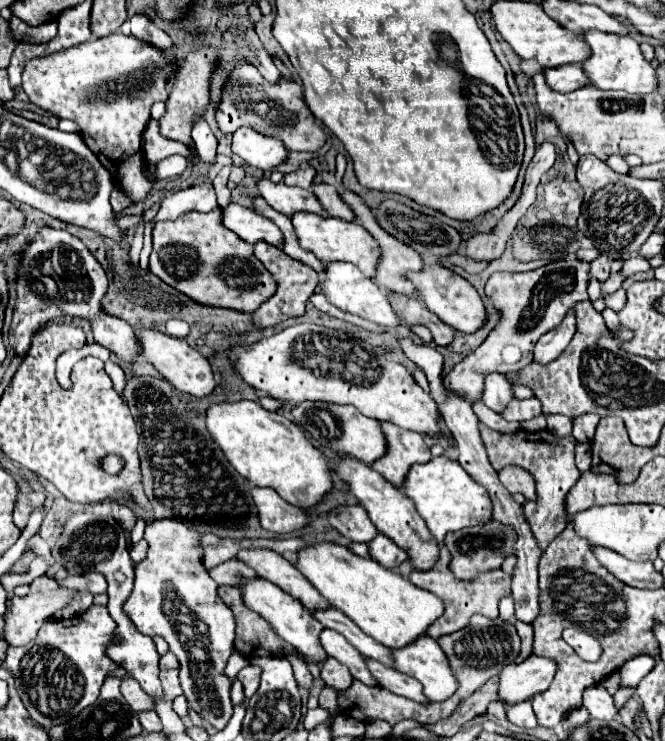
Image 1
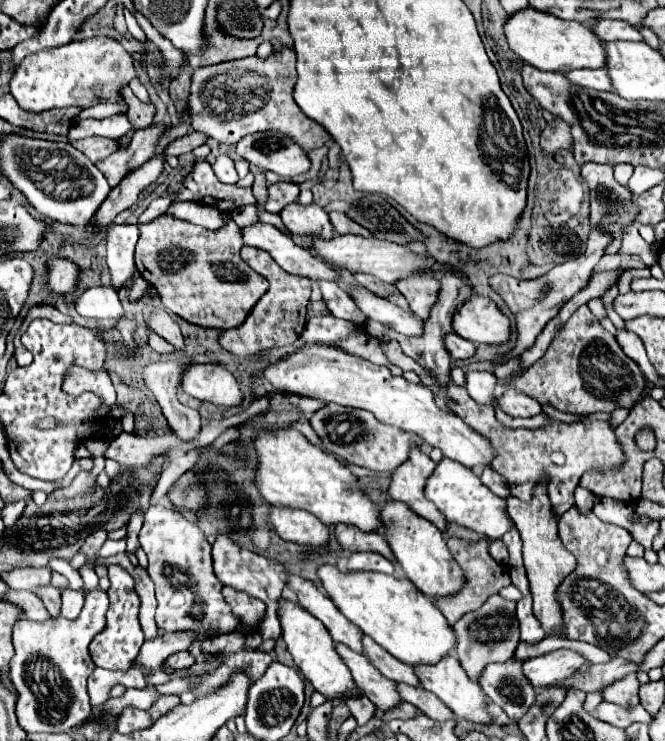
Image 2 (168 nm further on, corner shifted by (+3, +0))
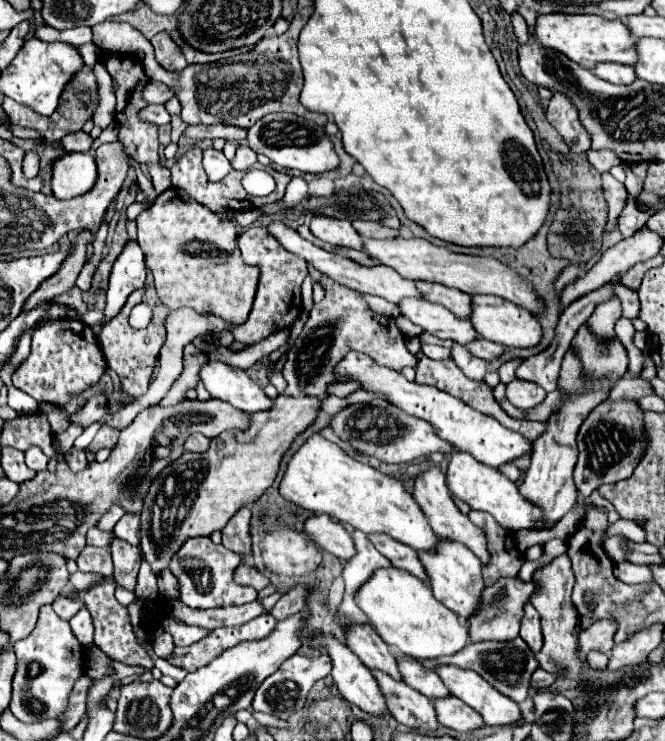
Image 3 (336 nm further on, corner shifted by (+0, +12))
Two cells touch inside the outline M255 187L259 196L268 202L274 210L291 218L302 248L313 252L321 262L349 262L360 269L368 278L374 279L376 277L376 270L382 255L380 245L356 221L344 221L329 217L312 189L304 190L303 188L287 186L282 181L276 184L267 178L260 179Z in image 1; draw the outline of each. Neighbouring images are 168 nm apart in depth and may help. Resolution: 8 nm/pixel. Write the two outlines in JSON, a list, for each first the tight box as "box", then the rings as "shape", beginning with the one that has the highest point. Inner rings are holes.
[{"box":[255,178,329,218],"shape":[[[267,178],[260,179],[255,187],[265,202],[268,202],[274,210],[281,212],[288,218],[295,216],[298,212],[310,212],[322,218],[329,217],[312,189],[304,190],[303,188],[287,186],[282,181],[276,184]]]},{"box":[291,212,382,278],"shape":[[[298,212],[295,216],[291,216],[291,222],[302,248],[313,252],[321,262],[349,262],[368,278],[376,277],[376,270],[382,255],[380,245],[356,221],[344,221],[334,217],[322,218],[310,212]]]}]

